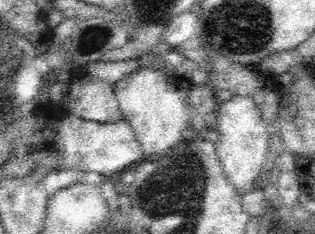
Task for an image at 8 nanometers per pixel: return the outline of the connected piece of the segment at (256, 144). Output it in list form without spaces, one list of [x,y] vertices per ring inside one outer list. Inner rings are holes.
[[[233,96],[220,105],[217,114],[215,127],[218,131],[218,140],[215,142],[217,155],[228,181],[244,195],[249,189],[259,185],[256,177],[260,175],[266,161],[266,153],[270,147],[270,133],[266,123],[262,121],[260,108],[252,97]]]

